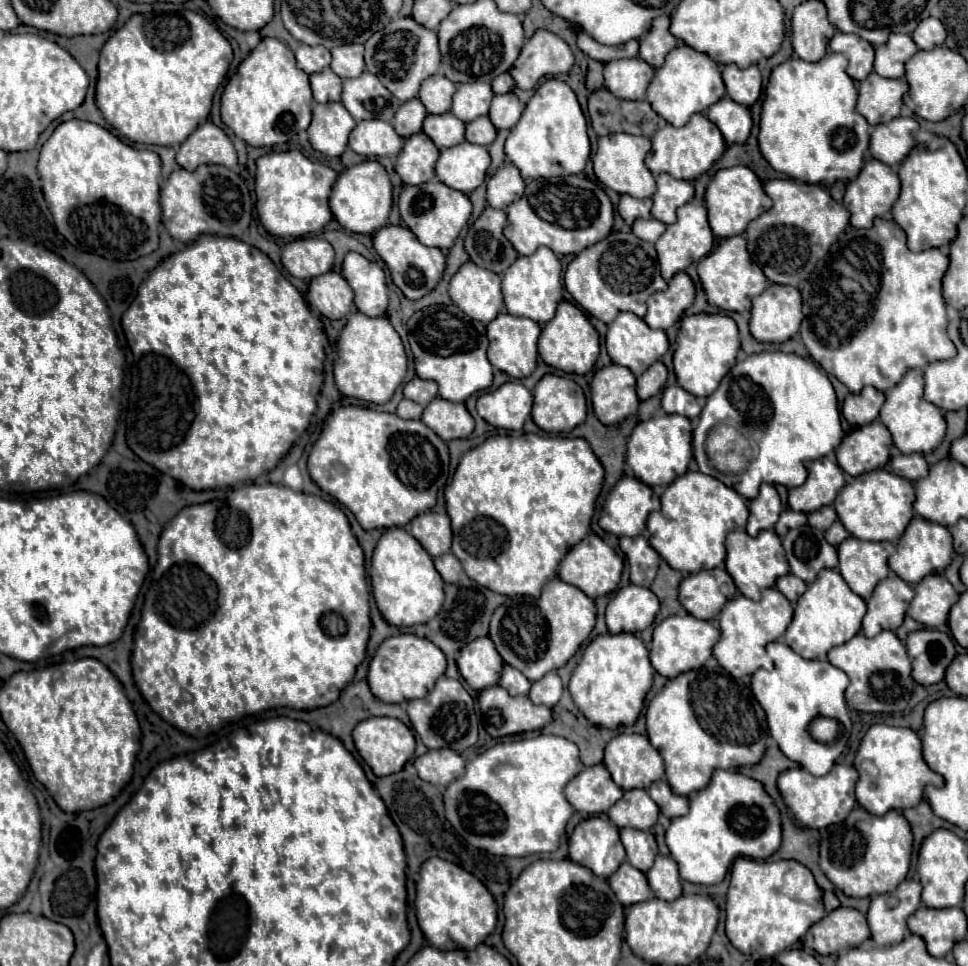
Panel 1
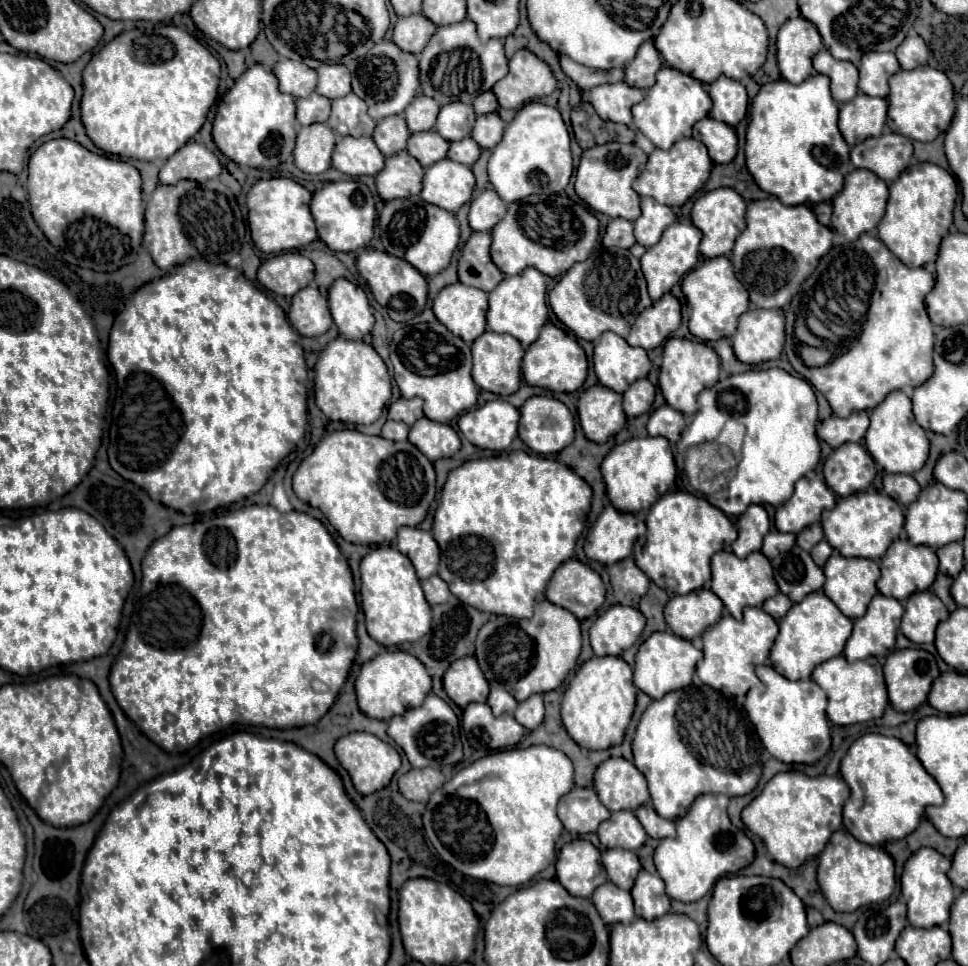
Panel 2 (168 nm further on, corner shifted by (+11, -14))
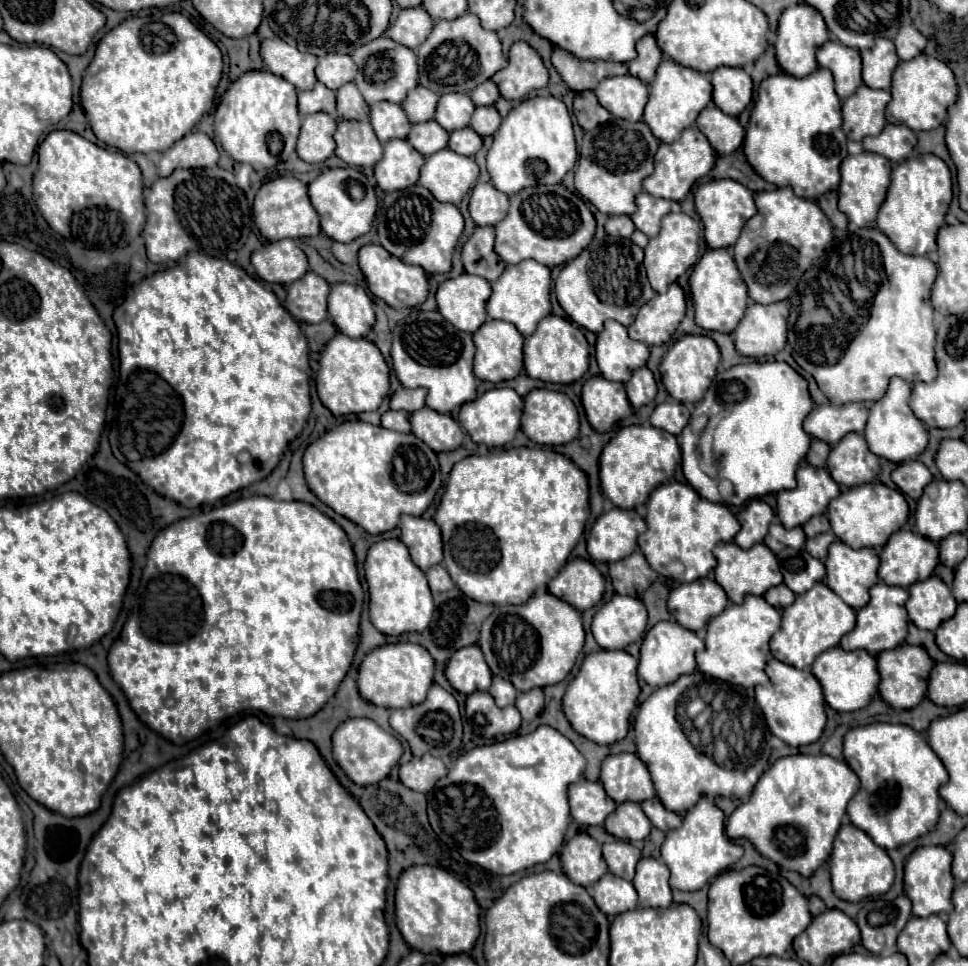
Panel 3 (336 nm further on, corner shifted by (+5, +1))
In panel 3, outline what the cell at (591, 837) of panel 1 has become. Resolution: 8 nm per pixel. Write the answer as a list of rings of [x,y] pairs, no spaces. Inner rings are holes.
[[[577,833],[561,849],[563,873],[581,887],[591,887],[607,873],[607,863],[601,855],[601,845],[587,833]]]

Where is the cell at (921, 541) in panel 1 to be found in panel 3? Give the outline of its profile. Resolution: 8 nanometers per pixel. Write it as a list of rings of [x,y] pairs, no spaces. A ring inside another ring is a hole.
[[[901,529],[893,533],[883,547],[879,577],[887,585],[907,589],[913,581],[929,577],[939,563],[937,545],[913,531]]]

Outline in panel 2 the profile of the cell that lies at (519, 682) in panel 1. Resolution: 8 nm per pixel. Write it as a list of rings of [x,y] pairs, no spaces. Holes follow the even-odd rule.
[[[491,688],[487,704],[489,704],[491,710],[495,712],[495,716],[513,714],[515,708],[517,708],[517,700],[515,700],[507,690],[501,690],[501,688]]]

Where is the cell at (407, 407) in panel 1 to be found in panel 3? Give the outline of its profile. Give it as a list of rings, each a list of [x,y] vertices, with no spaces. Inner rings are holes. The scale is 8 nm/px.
[[[387,411],[381,415],[381,427],[399,431],[399,433],[411,433],[409,415],[405,411]]]

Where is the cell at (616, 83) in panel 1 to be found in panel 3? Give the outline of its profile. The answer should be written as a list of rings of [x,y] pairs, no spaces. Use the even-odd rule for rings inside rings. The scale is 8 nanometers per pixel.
[[[633,75],[607,77],[597,85],[595,95],[613,117],[639,121],[647,101],[647,85]]]

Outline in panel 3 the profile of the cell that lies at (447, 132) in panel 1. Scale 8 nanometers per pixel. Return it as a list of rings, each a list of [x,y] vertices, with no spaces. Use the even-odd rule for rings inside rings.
[[[425,121],[411,127],[407,141],[423,155],[429,157],[447,147],[449,133],[437,121]]]

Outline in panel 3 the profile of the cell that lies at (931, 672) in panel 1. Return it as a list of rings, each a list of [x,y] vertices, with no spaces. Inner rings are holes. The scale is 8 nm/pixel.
[[[899,645],[897,649],[885,651],[877,655],[877,671],[881,673],[881,685],[877,685],[879,697],[893,709],[911,709],[915,707],[927,693],[927,679],[933,669],[933,661],[923,647],[915,645]]]

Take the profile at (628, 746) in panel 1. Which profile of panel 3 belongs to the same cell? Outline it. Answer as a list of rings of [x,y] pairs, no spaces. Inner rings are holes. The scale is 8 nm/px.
[[[633,753],[609,755],[601,765],[599,781],[615,803],[641,803],[655,797],[651,775],[643,761]]]

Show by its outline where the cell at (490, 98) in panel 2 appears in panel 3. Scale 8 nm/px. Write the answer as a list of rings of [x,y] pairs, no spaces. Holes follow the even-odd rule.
[[[485,81],[477,89],[473,89],[469,97],[475,105],[493,105],[499,99],[499,89],[493,81]]]

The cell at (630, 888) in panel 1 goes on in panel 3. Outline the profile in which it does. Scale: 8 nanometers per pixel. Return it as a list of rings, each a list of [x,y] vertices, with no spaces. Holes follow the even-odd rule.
[[[605,873],[605,877],[601,877],[593,885],[591,895],[605,915],[617,915],[629,909],[637,909],[637,891],[633,883],[613,873]]]

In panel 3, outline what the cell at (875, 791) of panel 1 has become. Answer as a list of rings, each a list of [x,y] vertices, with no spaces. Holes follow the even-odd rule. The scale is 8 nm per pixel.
[[[871,723],[845,735],[845,761],[859,777],[859,791],[847,805],[853,825],[865,829],[881,849],[897,849],[935,829],[939,819],[939,787],[949,775],[921,733],[907,725]]]

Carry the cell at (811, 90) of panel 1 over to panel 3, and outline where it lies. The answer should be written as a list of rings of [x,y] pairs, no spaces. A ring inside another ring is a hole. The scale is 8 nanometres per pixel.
[[[819,67],[803,79],[795,79],[787,73],[767,77],[759,85],[743,149],[749,165],[765,181],[777,187],[791,187],[797,197],[817,199],[827,191],[835,191],[839,185],[839,165],[847,157],[847,137],[841,129],[841,101],[833,89],[833,73]]]

